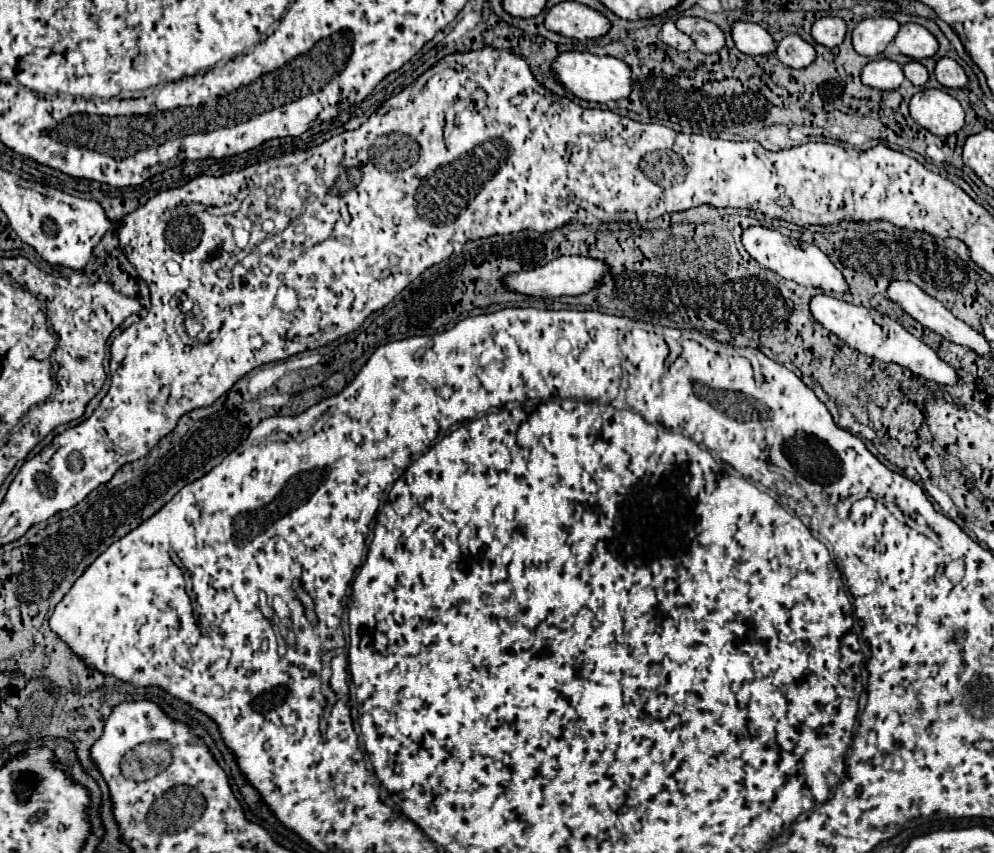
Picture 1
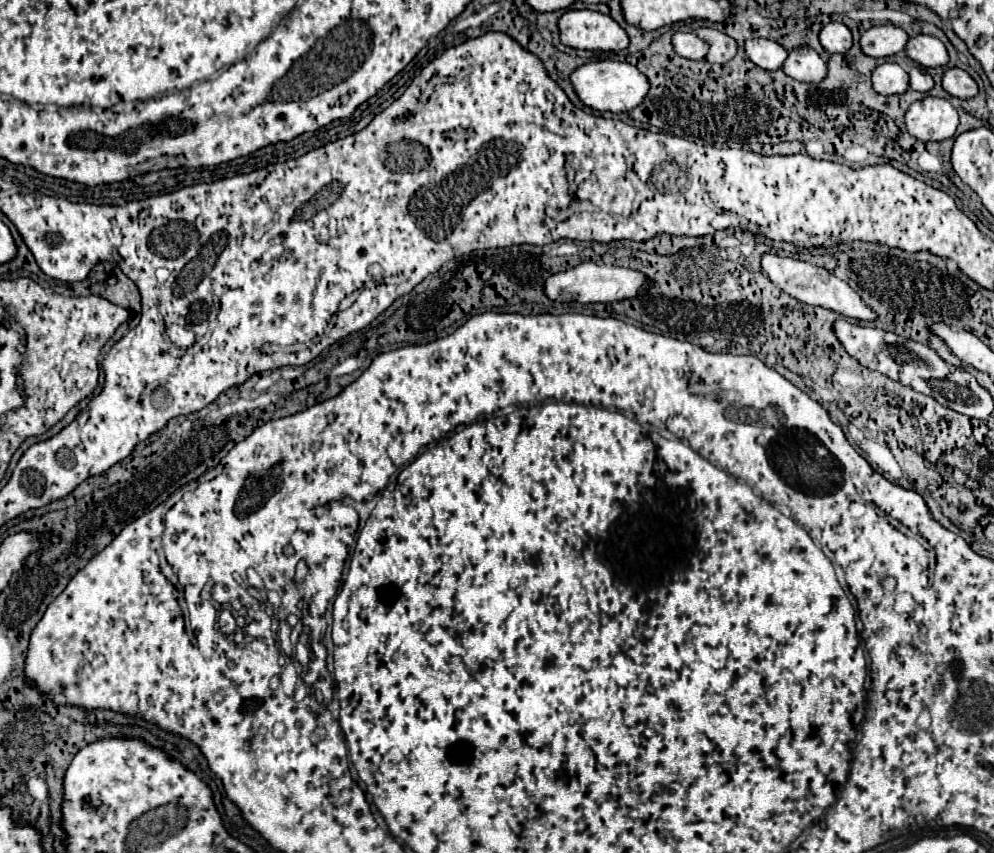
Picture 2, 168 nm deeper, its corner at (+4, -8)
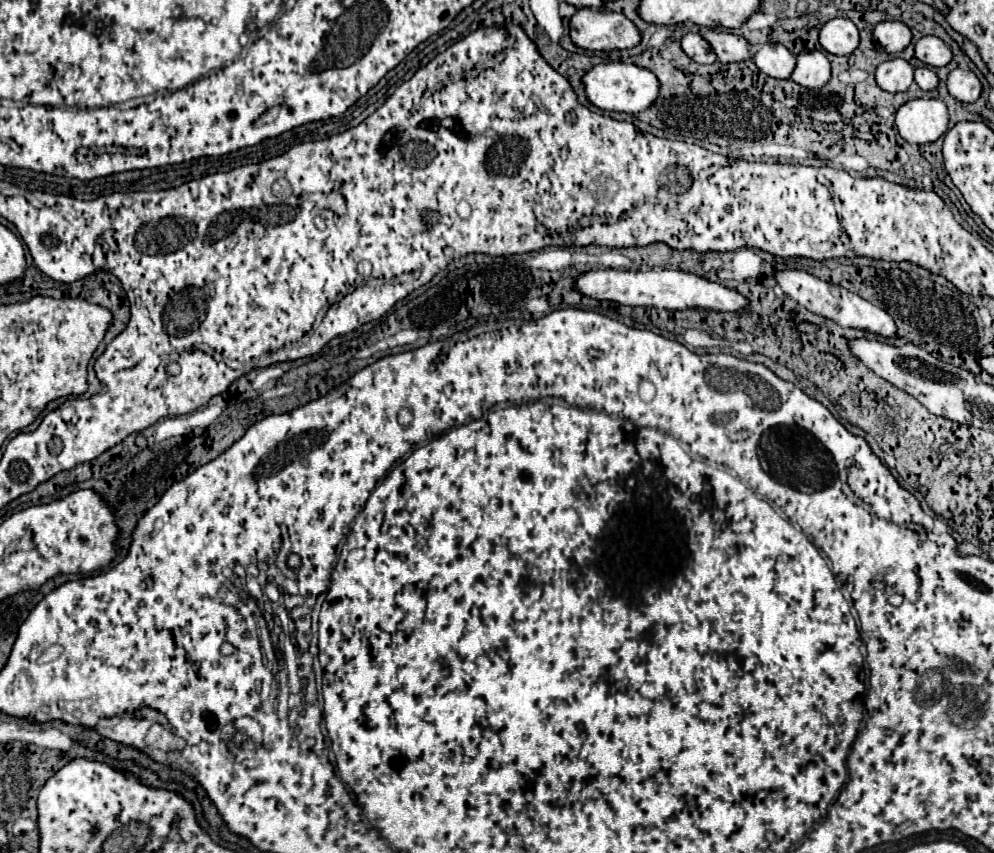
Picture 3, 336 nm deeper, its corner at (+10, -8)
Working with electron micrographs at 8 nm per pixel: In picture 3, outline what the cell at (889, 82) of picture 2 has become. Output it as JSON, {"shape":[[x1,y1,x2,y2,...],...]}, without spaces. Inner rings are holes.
{"shape":[[892,58,876,68,876,84,886,92,904,92,914,82,914,68,902,60]]}

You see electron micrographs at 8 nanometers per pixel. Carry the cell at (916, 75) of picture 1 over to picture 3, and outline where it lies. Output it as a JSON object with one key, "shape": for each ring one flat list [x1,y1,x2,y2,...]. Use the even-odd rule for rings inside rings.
{"shape":[[916,68,914,72,914,82,922,90,934,90,938,86,938,76,930,68]]}

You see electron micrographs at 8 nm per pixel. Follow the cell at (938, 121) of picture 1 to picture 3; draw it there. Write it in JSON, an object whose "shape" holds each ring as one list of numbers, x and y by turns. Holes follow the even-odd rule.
{"shape":[[910,100,896,112,896,128,910,144,932,144,948,130,948,108,942,100]]}

